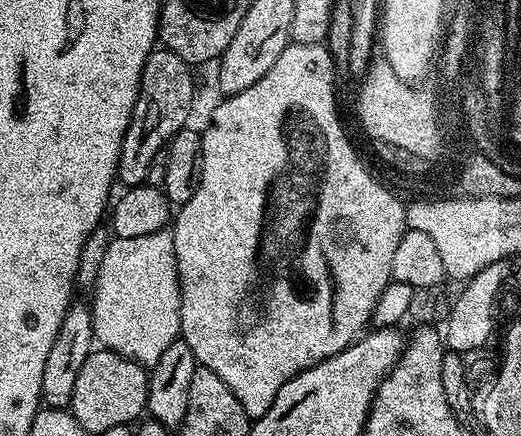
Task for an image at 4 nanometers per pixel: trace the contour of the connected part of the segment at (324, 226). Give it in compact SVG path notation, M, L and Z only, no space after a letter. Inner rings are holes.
M290 41L279 60L275 60L275 64L271 64L271 68L267 68L267 72L262 78L255 80L251 88L243 88L243 92L222 97L222 102L214 108L213 115L209 118L209 127L201 130L203 164L199 188L195 188L195 196L191 196L191 200L187 200L187 204L183 204L176 211L171 222L177 279L181 289L180 341L185 342L187 348L191 348L198 366L206 366L208 370L215 372L215 376L219 376L219 380L223 380L223 384L227 384L227 388L231 388L235 400L239 400L250 420L263 416L263 412L271 408L275 396L279 396L279 388L283 388L287 380L343 352L357 341L362 331L370 325L381 293L389 286L393 276L391 260L395 257L399 240L403 240L407 229L405 208L375 208L365 204L367 200L363 198L363 168L359 168L359 165L351 168L347 166L347 156L354 143L345 135L341 118L337 115L333 69L335 63L329 55L328 46Z

